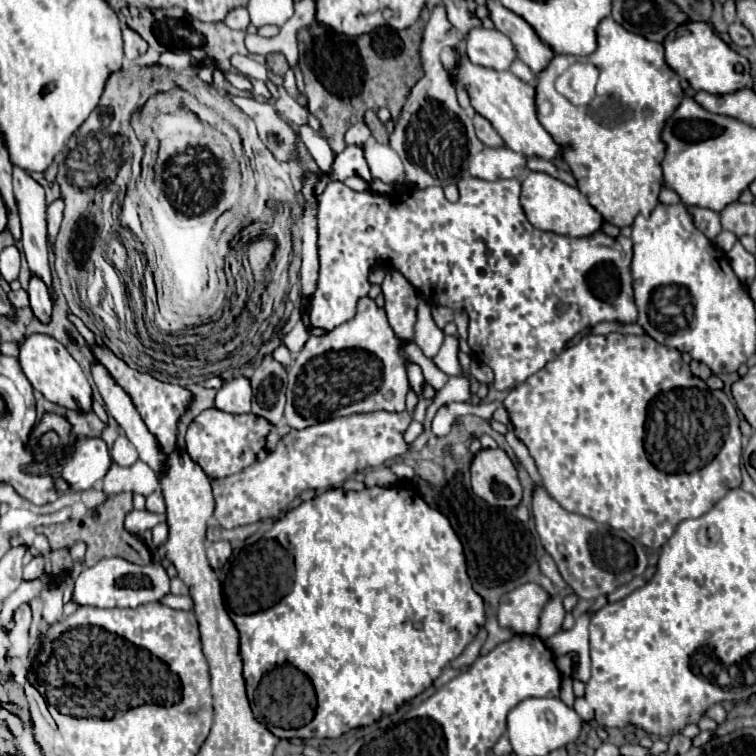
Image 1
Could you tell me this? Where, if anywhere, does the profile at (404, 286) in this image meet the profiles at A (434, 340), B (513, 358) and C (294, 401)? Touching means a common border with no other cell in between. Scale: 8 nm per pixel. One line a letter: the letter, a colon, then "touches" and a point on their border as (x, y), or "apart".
A: touches (416, 321)
B: touches (407, 280)
C: touches (393, 330)

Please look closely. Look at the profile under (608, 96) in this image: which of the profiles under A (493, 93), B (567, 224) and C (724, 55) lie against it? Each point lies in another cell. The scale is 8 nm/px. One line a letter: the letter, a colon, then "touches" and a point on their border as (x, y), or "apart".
A: touches (551, 135)
B: touches (590, 203)
C: touches (667, 64)

